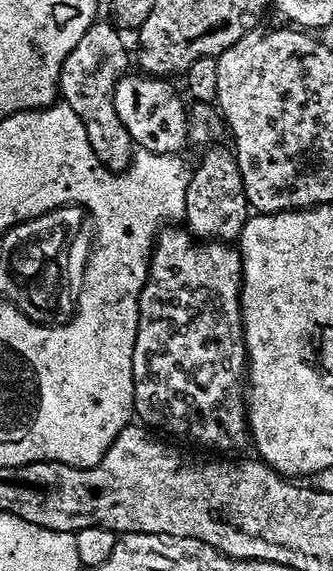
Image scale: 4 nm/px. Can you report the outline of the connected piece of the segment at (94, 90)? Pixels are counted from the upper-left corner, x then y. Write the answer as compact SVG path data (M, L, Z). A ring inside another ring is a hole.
M93 23L79 38L75 50L67 54L61 67L61 83L59 96L64 104L83 122L87 130L87 142L91 142L91 150L95 150L98 161L114 172L124 172L133 163L135 145L131 134L127 134L127 126L119 120L113 95L117 83L126 75L128 64L131 64L131 52L125 49L121 41L122 33L112 23Z

